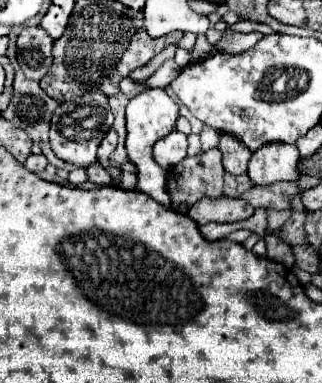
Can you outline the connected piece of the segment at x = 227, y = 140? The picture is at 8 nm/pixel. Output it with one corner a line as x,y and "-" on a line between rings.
224,135
220,137
218,149
222,151
222,159
224,159
224,169
232,175
242,175
246,173
246,165
252,157
252,151
248,151
244,147
244,143
240,143
238,139

